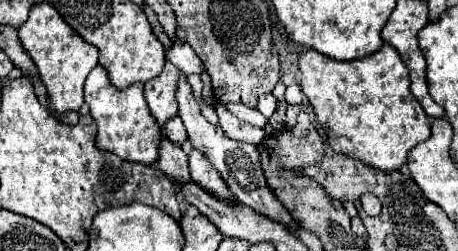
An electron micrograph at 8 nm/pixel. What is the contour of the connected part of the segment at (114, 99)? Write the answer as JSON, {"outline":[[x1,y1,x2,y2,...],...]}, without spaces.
{"outline":[[97,65,85,81,85,103,91,109,91,117,97,123,97,147,131,163,153,165,159,157,161,129,157,127,149,105,143,99,143,83,135,83,127,89,115,89,107,77,107,69]]}

